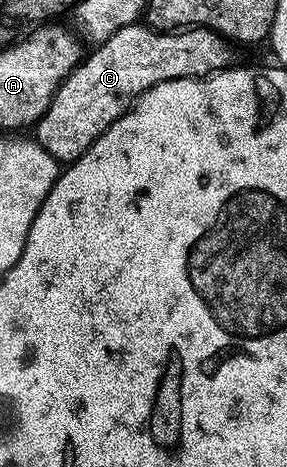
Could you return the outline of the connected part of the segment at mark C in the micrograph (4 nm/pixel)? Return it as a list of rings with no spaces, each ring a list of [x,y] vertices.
[[[138,22],[123,26],[123,30],[115,30],[111,38],[100,41],[94,48],[97,49],[90,56],[88,53],[75,71],[70,72],[69,77],[62,82],[59,90],[51,98],[51,106],[35,125],[37,143],[59,162],[78,160],[122,114],[129,111],[133,101],[147,90],[163,82],[182,80],[188,76],[200,78],[220,72],[221,69],[230,67],[234,63],[232,52],[234,49],[230,41],[220,36],[218,32],[212,32],[210,28],[158,30]]]

